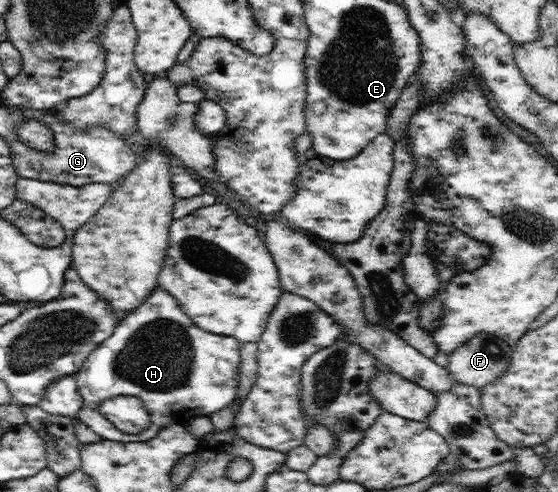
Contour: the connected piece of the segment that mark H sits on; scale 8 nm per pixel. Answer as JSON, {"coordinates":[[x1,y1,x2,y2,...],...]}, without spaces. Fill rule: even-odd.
{"coordinates":[[155,288,143,304,127,312,115,326,113,334,87,355,87,359,75,374,77,388,83,400,78,420,105,440,145,442,155,438,165,426,181,424,186,427,194,416,209,417,213,412,219,412,233,404,239,386,241,342,231,336,200,330,186,315,179,302,163,288],[123,395,139,397,149,413,149,426,138,434,117,430,99,411,99,404,103,400]]}

